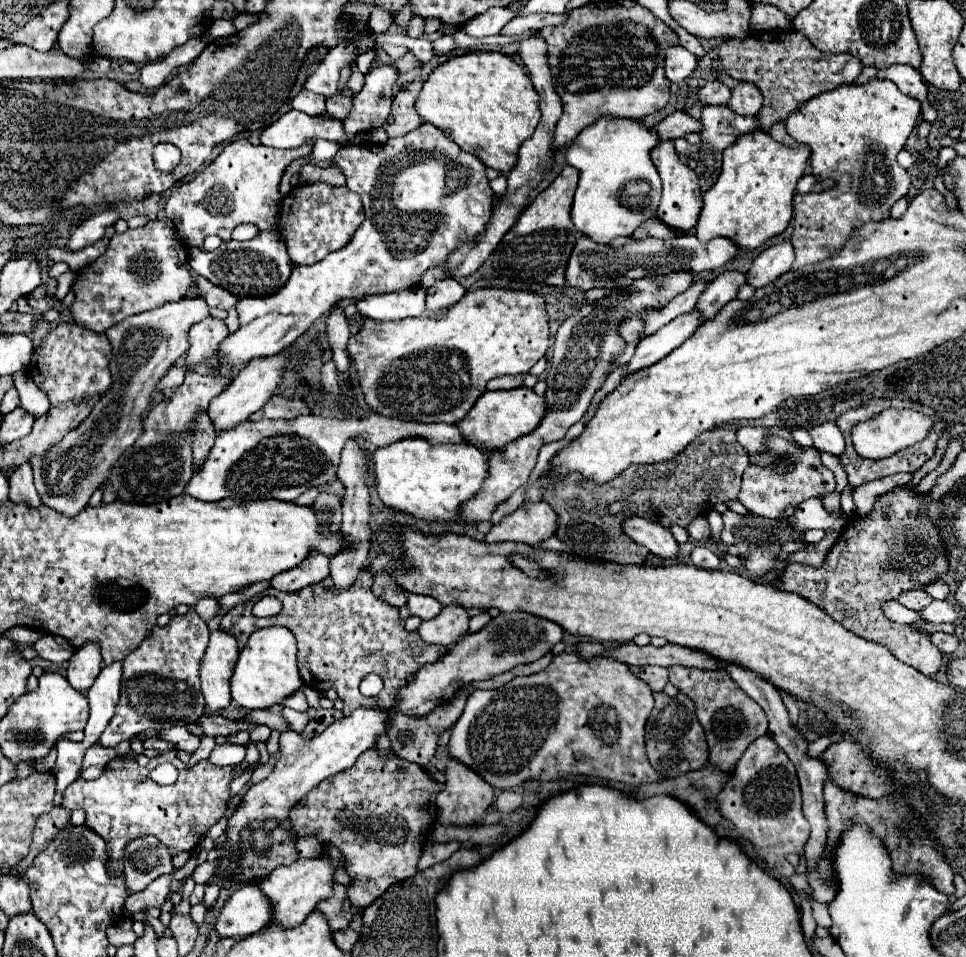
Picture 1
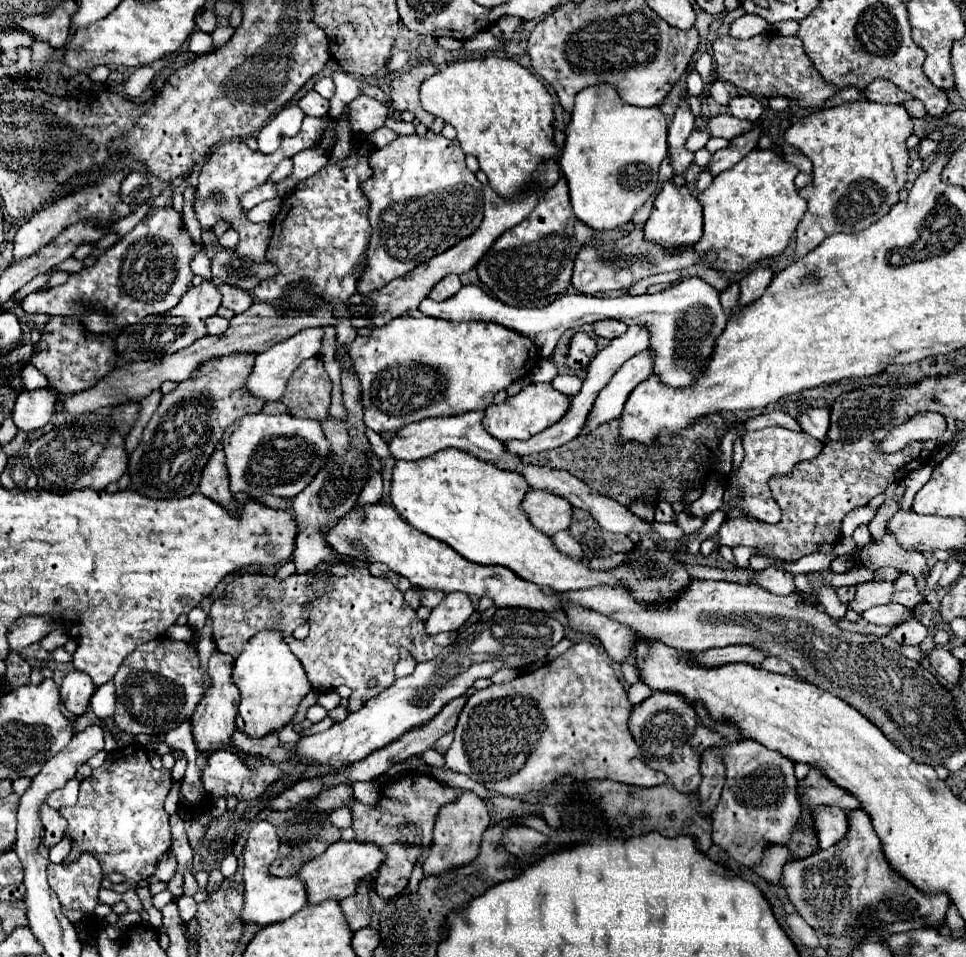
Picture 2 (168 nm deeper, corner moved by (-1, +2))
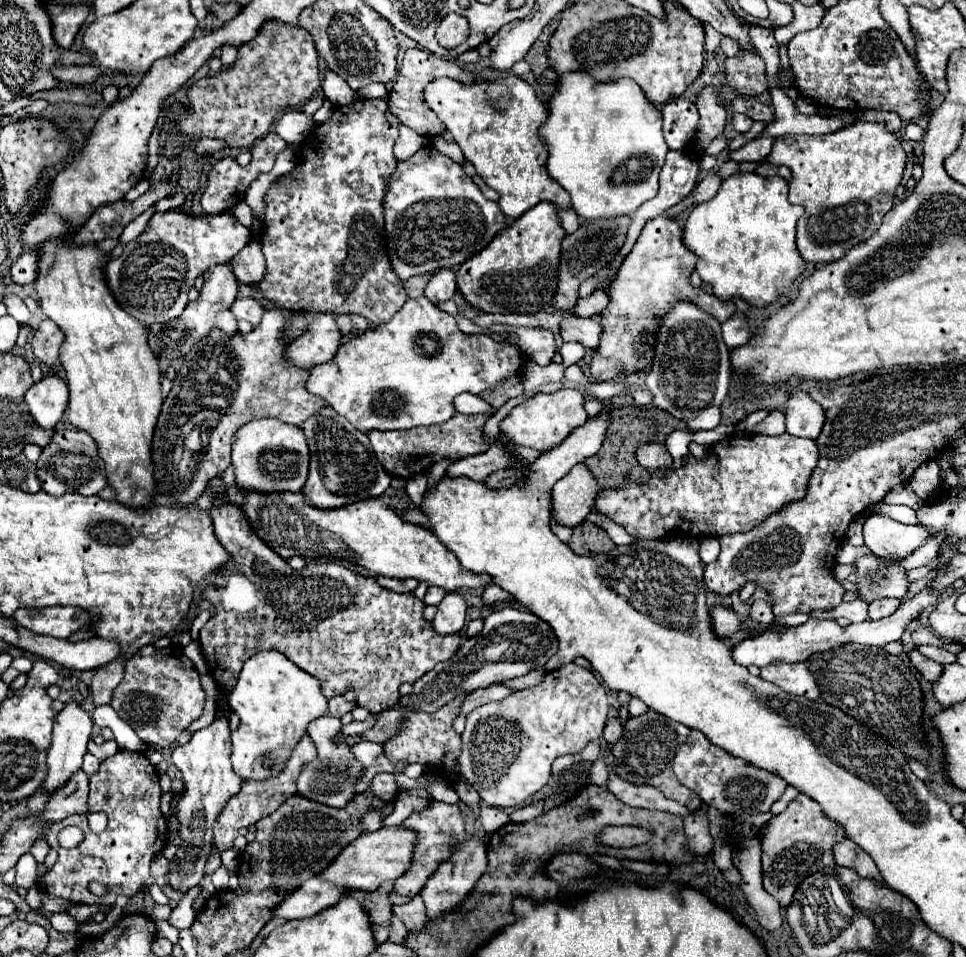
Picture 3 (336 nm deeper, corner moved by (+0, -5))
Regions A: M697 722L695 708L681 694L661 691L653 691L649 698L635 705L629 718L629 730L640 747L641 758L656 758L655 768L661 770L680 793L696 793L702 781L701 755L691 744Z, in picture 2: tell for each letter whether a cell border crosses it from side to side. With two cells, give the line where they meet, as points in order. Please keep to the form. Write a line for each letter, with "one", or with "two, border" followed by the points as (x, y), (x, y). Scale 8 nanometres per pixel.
A: one

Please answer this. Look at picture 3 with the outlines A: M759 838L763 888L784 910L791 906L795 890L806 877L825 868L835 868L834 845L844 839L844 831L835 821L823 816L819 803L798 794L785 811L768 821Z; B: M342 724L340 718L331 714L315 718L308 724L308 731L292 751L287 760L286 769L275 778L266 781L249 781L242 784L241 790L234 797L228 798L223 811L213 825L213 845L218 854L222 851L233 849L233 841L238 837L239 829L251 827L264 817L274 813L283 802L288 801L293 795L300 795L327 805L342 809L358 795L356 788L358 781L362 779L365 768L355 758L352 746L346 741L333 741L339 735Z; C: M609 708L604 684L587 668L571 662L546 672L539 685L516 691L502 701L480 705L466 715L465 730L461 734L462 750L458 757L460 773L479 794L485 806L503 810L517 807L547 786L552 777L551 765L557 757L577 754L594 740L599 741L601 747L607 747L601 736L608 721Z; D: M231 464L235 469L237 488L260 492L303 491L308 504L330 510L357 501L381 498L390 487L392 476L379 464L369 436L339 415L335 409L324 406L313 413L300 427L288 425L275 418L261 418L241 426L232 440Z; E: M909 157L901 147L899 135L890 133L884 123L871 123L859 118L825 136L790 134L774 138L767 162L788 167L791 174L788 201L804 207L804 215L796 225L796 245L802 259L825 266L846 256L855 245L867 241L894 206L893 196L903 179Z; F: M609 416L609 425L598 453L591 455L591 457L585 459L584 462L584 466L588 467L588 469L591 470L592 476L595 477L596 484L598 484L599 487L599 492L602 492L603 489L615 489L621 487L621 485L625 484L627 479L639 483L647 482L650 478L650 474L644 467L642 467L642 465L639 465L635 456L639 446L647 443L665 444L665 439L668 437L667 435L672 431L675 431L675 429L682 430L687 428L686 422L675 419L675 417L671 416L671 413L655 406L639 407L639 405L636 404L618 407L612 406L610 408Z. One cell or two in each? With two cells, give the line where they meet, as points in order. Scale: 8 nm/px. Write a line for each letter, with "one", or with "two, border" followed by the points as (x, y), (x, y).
A: one
B: two, border (308, 733), (314, 745), (316, 757), (308, 761), (301, 768), (295, 784), (296, 794)
C: one
D: two, border (300, 427), (306, 438), (309, 456), (308, 473), (302, 490)
E: one
F: one

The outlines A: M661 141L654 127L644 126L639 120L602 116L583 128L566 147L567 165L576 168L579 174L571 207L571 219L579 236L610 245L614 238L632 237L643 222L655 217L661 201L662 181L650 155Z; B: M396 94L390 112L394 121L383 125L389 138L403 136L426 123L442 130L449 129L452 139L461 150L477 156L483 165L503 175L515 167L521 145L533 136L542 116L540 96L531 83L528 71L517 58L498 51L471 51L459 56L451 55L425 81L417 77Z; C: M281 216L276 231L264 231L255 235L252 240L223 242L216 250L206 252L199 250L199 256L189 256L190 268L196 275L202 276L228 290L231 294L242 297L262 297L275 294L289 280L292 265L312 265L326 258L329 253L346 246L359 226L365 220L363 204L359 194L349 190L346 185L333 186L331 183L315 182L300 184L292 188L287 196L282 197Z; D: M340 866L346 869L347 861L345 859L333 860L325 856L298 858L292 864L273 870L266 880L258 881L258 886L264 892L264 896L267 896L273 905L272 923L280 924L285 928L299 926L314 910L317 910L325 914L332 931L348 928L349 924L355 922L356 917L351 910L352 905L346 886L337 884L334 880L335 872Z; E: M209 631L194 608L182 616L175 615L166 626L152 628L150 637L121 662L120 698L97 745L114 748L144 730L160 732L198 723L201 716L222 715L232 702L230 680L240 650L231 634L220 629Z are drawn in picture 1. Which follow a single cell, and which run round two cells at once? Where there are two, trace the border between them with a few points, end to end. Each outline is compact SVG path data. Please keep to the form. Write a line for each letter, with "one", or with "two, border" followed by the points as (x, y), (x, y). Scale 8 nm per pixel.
A: one
B: two, border (424, 81), (413, 105), (418, 115), (426, 122)
C: two, border (277, 230), (285, 247), (292, 264)
D: two, border (335, 882), (332, 885), (333, 892), (331, 895), (320, 902), (316, 909)
E: two, border (210, 633), (198, 672), (204, 715)

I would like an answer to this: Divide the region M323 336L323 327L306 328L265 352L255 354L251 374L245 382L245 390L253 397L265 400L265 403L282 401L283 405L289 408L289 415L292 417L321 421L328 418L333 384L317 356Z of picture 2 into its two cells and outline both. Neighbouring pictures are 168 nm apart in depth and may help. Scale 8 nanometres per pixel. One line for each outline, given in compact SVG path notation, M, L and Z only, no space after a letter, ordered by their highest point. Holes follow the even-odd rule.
M323 327L306 328L286 338L283 342L268 348L265 352L255 354L254 365L251 374L245 382L245 390L255 398L265 400L265 403L281 401L288 380L292 377L294 370L300 366L303 360L317 356L320 351L321 341L325 336Z
M318 356L303 360L294 370L294 373L285 387L281 398L283 405L289 408L289 415L296 418L311 418L323 421L328 418L328 410L331 406L332 380L328 378L323 363Z

